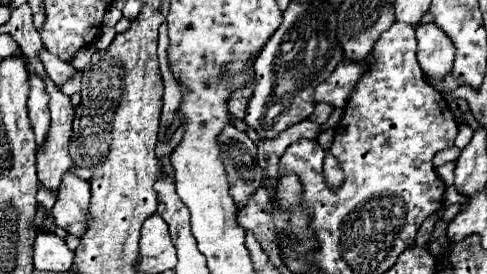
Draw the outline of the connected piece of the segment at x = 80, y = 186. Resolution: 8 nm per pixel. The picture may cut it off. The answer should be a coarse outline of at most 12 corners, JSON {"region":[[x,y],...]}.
{"region":[[67,170],[51,210],[57,226],[87,230],[89,182]]}

